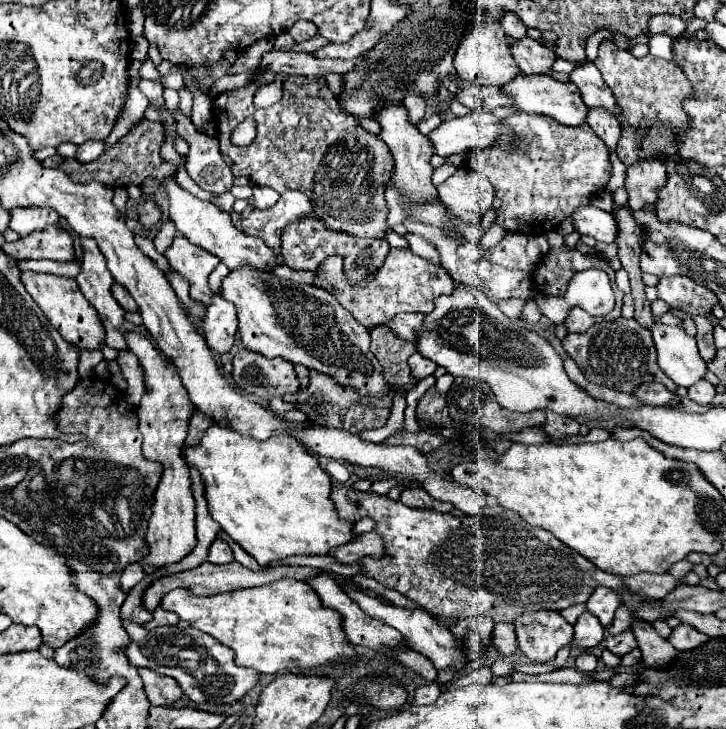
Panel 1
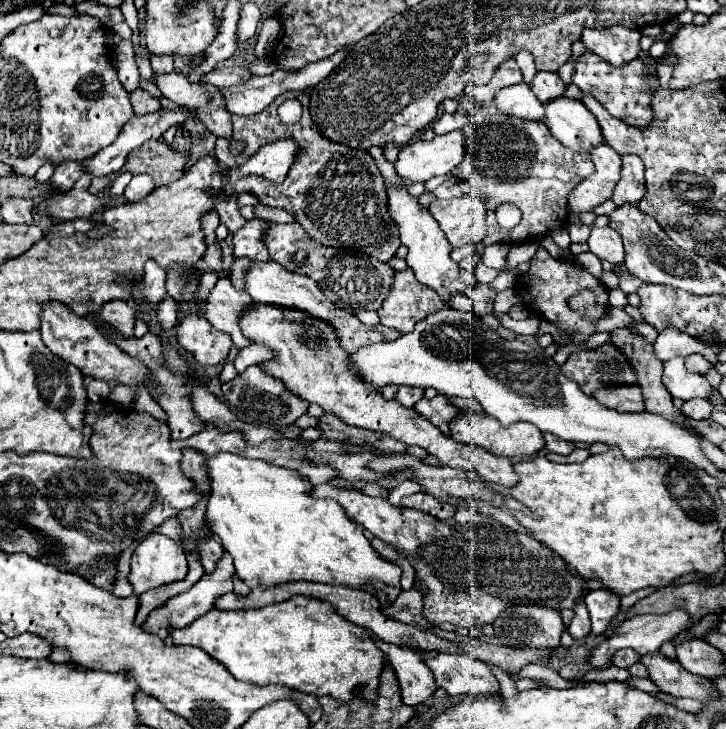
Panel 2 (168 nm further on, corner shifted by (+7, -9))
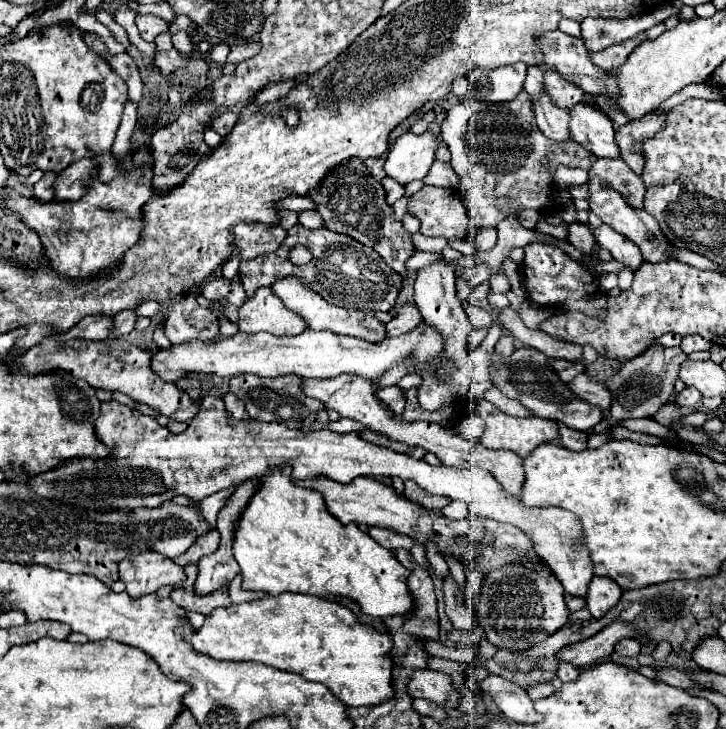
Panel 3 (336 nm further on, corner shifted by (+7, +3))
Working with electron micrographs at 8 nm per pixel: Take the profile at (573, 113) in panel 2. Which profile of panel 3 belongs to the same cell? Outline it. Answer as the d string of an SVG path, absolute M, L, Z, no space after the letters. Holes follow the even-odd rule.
M579 102L569 108L569 132L575 142L599 158L619 158L613 122L593 104Z

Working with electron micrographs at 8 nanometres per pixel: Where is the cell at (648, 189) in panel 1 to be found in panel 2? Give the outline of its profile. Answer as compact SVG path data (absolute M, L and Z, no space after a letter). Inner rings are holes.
M621 156L621 180L615 186L613 202L617 206L637 204L645 194L645 178L643 178L643 162L637 156Z

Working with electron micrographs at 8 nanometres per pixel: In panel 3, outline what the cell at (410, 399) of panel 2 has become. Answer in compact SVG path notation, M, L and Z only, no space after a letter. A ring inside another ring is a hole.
M387 386L387 388L379 390L377 396L395 414L401 414L403 412L403 408L405 408L405 390L403 388L399 388L399 386Z

